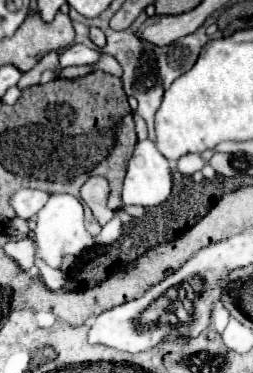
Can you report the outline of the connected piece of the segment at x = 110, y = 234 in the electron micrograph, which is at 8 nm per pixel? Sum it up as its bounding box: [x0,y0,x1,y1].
[95,217,121,246]

